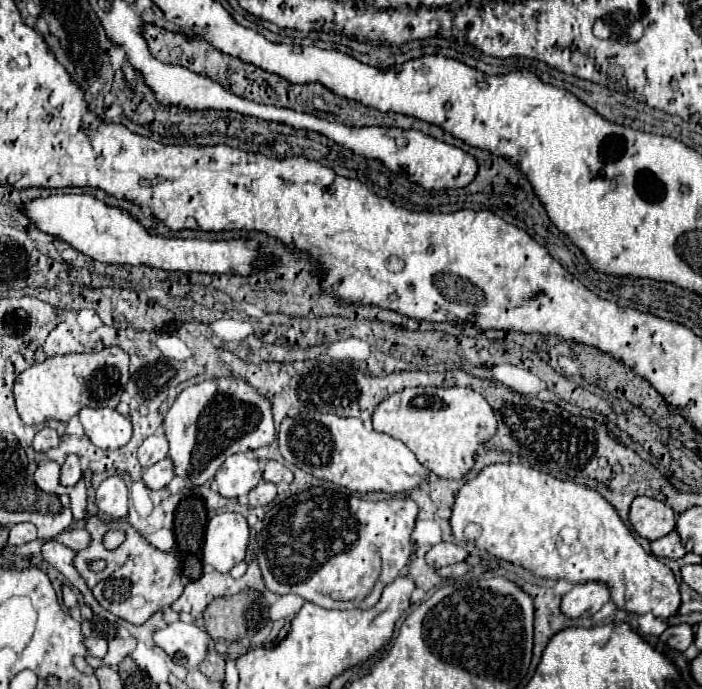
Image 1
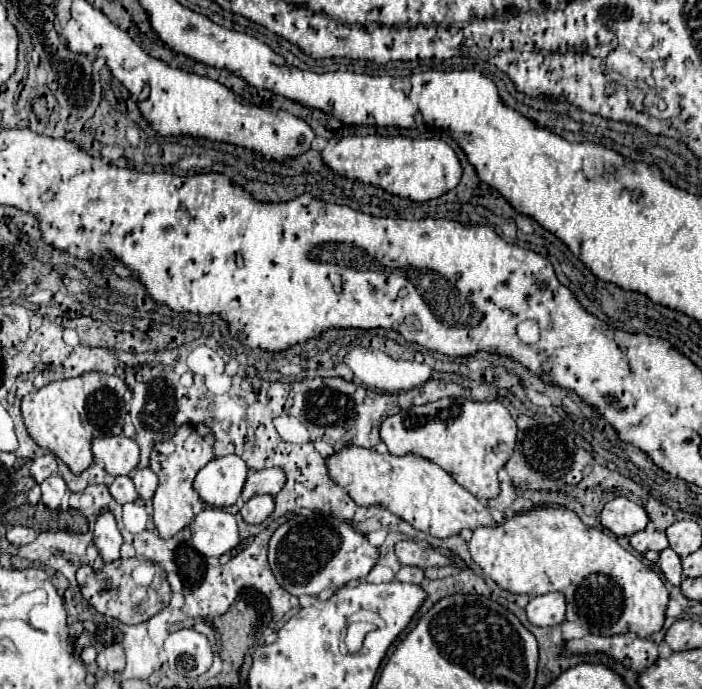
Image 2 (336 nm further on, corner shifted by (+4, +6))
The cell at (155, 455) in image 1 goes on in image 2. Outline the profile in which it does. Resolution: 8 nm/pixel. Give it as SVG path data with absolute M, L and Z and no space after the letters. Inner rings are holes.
M149 467L137 469L133 475L133 483L135 483L135 489L141 499L151 499L157 489L157 477L155 477L155 473L151 473Z

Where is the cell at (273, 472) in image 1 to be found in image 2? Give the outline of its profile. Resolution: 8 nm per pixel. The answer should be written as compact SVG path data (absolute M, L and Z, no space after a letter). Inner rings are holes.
M261 469L249 473L243 487L243 501L249 501L255 495L277 495L283 487L283 471L281 469Z

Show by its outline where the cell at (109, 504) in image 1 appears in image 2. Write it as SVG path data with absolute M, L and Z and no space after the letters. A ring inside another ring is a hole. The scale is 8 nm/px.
M103 511L95 525L95 545L97 545L105 563L119 559L121 543L123 543L123 539L115 525L115 517L109 511Z

